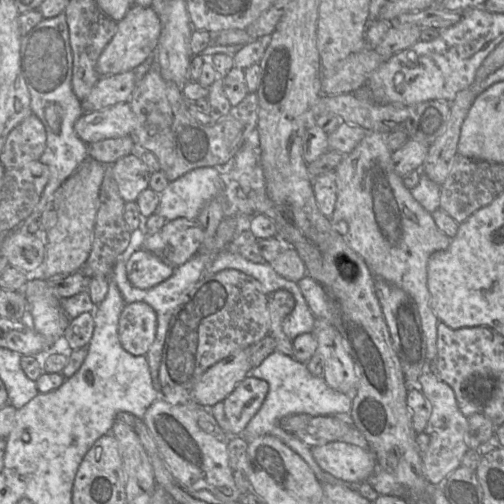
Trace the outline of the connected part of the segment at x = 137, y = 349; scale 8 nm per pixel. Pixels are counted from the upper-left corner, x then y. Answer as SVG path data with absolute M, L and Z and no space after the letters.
M126 303L120 318L118 335L122 347L134 356L146 355L157 332L157 313L149 304Z

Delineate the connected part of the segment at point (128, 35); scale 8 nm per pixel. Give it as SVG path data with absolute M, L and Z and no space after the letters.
M132 5L126 15L117 22L115 35L99 56L96 64L97 73L103 77L127 72L138 67L155 51L161 29L161 20L152 6Z

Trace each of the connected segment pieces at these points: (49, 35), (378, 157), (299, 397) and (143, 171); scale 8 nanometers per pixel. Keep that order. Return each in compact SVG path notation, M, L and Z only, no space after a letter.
M65 12L43 19L21 39L21 70L30 92L32 112L46 129L46 148L39 161L49 167L50 176L39 203L27 219L40 218L46 204L56 190L89 157L88 144L74 130L76 120L84 113L80 101L72 89L73 53Z
M367 132L363 139L357 144L354 150L344 155L342 161L338 164L335 172L336 177L336 185L337 185L337 200L335 203L335 208L332 215L329 217L331 226L344 237L344 240L348 244L348 246L354 250L366 263L367 267L369 268L370 272L375 278L381 278L395 286L399 287L400 289L404 290L408 293L416 302L421 326L423 329L423 333L427 342L427 360L429 363L435 360L437 356L437 325L439 320L434 315L431 307L430 307L430 292L427 286L427 264L430 256L437 252L445 250L449 247L451 239L446 236L439 228L436 226L431 213L427 212L411 195L411 191L409 191L403 185L402 178L397 176L392 170L391 164L391 154L392 152L389 150L385 135L378 133L378 132Z
M274 351L268 355L257 367L252 368L249 374L255 378L265 380L268 383L268 393L262 406L249 421L243 432L239 436L233 437L242 437L247 442L265 435L277 437L308 464L321 484L330 483L347 486L374 503L379 494L367 481L348 483L324 472L314 460L311 447L304 444L292 433L288 433L279 427L279 421L283 417L292 414L307 414L308 416L347 416L352 406L352 394L345 394L333 390L326 384L322 376L313 376L308 371L306 363L300 363L292 357L278 351Z
M137 153L121 157L110 168L119 194L125 202L136 201L139 194L149 187L152 173Z

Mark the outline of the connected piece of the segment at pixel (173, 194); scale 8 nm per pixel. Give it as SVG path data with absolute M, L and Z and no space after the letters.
M195 168L169 182L160 194L156 213L167 221L181 217L197 221L205 204L223 191L224 177L221 168Z

